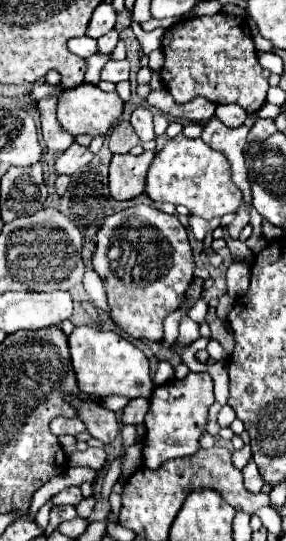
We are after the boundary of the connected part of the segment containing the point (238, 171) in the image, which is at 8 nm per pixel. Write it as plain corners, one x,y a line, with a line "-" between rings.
255,115
247,117
245,125
241,125
239,129
229,129
219,119
211,119
209,123
205,123
203,133
201,133
201,139
205,143
209,143
211,147
215,147
215,150
221,151
226,157
229,157
233,181
243,191
243,197
247,197
247,191
251,193
245,157
243,157
243,145
245,145
247,131
253,127
253,119
255,119

